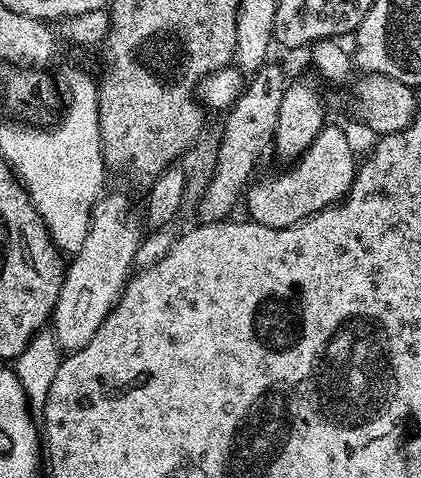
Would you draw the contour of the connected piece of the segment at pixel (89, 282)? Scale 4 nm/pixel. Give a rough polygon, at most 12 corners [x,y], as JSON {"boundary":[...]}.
{"boundary":[[122,192],[94,205],[52,331],[88,346],[122,297],[144,224]]}

